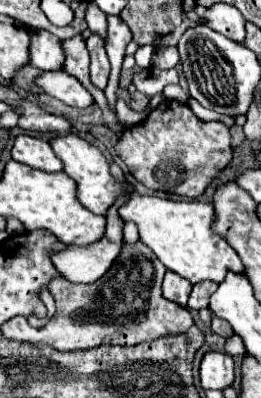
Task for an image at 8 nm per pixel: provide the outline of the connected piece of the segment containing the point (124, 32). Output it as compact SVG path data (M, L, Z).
M107 16L107 20L109 20L109 30L107 30L105 50L111 60L111 80L109 80L109 86L105 88L105 96L107 96L109 108L115 112L115 102L117 102L115 94L119 88L119 72L121 72L121 64L125 58L125 48L131 42L131 30L119 16Z

